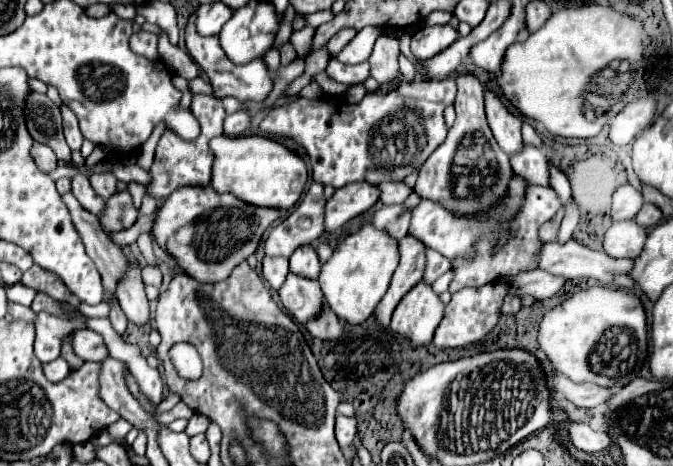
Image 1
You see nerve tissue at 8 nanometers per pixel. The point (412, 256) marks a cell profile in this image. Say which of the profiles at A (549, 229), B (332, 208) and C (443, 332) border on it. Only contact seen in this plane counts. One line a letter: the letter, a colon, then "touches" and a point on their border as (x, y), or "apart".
A: apart
B: apart
C: apart

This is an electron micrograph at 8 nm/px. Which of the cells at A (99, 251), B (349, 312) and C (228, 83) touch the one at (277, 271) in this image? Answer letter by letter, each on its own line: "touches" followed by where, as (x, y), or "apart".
A: apart
B: apart
C: apart

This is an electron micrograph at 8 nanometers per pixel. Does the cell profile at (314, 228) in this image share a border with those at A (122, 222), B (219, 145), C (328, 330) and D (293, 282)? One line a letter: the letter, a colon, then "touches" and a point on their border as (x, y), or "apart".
A: apart
B: touches (296, 204)
C: apart
D: apart

